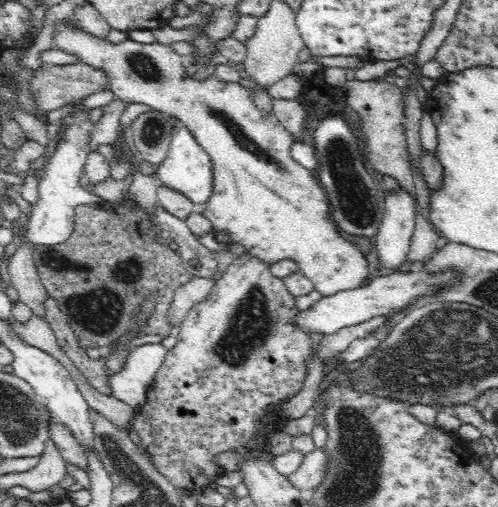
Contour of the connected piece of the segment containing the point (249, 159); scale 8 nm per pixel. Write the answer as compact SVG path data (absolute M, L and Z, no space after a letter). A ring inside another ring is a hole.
M57 22L54 24L53 49L64 51L64 53L68 53L69 55L74 55L77 59L76 62L84 63L90 67L94 67L94 69L104 71L106 77L108 77L108 88L114 92L116 98L122 99L130 104L148 104L148 106L160 110L160 112L167 114L169 117L178 118L178 120L183 122L186 128L189 128L192 131L194 138L208 153L213 164L215 164L213 166L214 194L208 196L208 202L205 205L200 206L200 212L206 215L206 218L214 224L216 230L224 230L224 232L231 235L232 241L235 241L236 244L240 246L244 246L244 248L248 250L248 254L251 254L264 262L270 263L277 263L286 259L295 261L295 264L299 265L298 272L302 273L306 278L309 278L312 284L315 285L315 290L320 294L323 294L323 296L330 296L340 291L352 290L361 287L364 284L368 284L370 279L368 277L369 264L367 257L362 254L354 243L350 243L350 241L342 238L340 233L338 233L336 222L331 216L328 197L323 188L318 186L320 183L314 180L312 172L308 172L304 166L300 166L298 162L292 159L292 155L290 154L291 147L294 144L292 141L292 134L282 126L282 123L278 121L277 117L274 117L274 115L264 115L264 113L256 107L256 104L252 101L252 97L250 97L249 89L246 89L237 83L222 83L222 81L218 80L214 75L210 76L210 78L206 78L206 82L199 82L188 78L185 73L185 67L182 65L182 56L177 54L171 46L164 46L158 43L138 44L138 42L133 42L132 40L128 40L128 42L124 42L122 45L114 44L109 40L108 42L104 42L102 38L97 38L97 36L92 35L92 33L88 33L84 29L78 27L76 23L74 24L73 29L70 25L65 25L63 28L62 24L58 25Z

